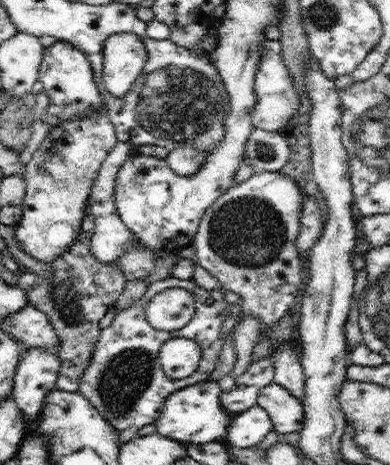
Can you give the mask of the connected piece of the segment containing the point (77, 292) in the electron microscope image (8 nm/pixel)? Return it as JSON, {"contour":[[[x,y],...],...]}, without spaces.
{"contour":[[[87,214],[83,218],[80,235],[77,236],[70,249],[56,261],[50,263],[53,277],[44,279],[33,272],[19,276],[17,287],[29,298],[29,304],[48,316],[52,328],[60,338],[60,368],[56,389],[74,392],[80,387],[80,377],[88,367],[92,352],[101,336],[100,320],[106,312],[113,309],[115,302],[123,294],[124,288],[131,277],[124,277],[118,263],[100,264],[89,252],[89,241],[94,233],[93,217]]]}

